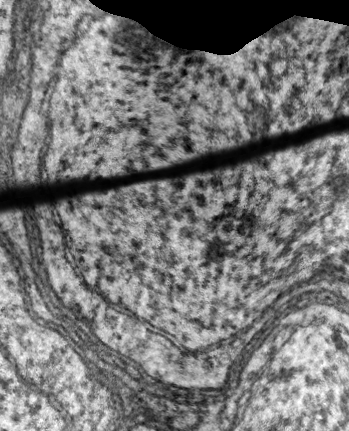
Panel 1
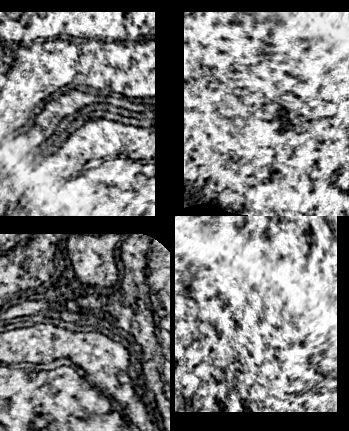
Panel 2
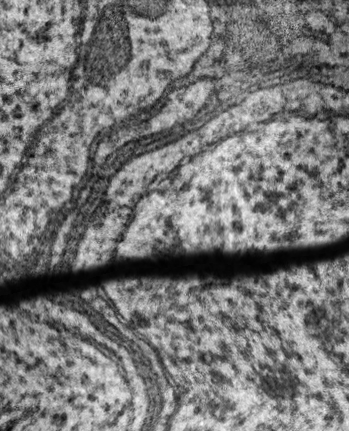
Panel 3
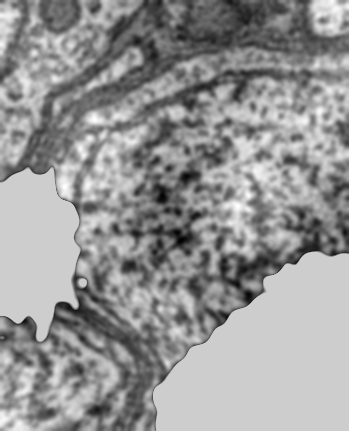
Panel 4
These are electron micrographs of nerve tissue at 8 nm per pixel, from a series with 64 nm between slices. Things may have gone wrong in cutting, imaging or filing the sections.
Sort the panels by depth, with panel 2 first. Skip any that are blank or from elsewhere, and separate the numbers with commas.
2, 3, 1, 4

